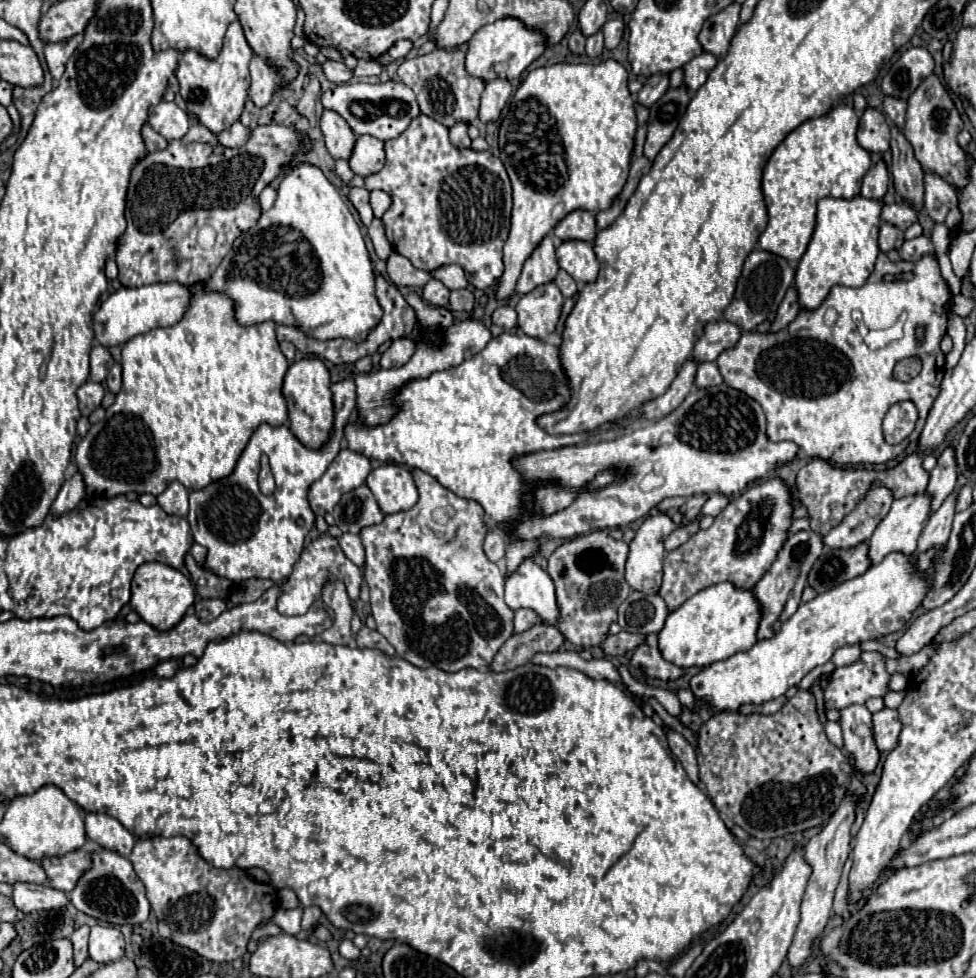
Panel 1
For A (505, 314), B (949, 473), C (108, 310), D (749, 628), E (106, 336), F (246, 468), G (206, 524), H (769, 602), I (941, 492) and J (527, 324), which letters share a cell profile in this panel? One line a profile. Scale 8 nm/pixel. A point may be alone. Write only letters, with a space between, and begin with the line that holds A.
A
B I
C E
D
F G
H
J

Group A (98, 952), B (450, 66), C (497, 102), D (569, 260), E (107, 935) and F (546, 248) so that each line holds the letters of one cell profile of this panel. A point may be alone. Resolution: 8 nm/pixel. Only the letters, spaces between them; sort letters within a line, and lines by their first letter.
A E
B
C
D
F

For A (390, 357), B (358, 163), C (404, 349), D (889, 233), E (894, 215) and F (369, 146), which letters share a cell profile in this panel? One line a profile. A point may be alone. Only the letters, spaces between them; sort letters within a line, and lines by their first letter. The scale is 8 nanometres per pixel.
A C
B F
D
E

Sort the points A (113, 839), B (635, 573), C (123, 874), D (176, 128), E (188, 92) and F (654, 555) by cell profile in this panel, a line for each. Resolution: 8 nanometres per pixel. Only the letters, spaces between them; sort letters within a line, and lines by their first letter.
A
B F
C
D
E

